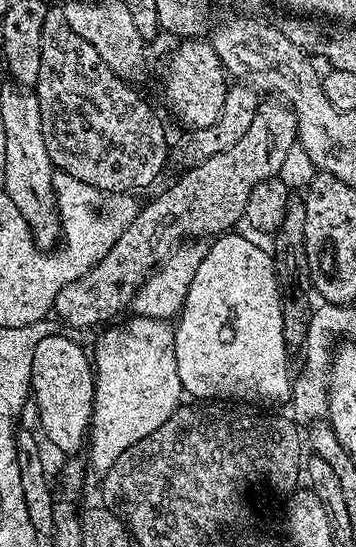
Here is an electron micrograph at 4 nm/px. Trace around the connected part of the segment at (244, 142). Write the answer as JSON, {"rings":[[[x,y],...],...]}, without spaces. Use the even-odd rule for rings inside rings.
{"rings":[[[275,97],[264,102],[257,106],[250,129],[246,129],[246,134],[235,145],[187,168],[180,183],[137,210],[134,221],[126,225],[118,241],[114,241],[110,253],[106,253],[106,257],[102,257],[102,261],[95,263],[82,277],[78,277],[78,281],[70,281],[58,292],[54,315],[68,327],[99,328],[115,320],[116,295],[131,300],[140,290],[141,283],[161,266],[162,261],[169,258],[177,244],[189,237],[200,237],[196,235],[214,237],[219,233],[231,232],[235,228],[232,226],[245,218],[244,210],[254,187],[279,176],[286,153],[298,142],[296,115],[292,108]]]}

